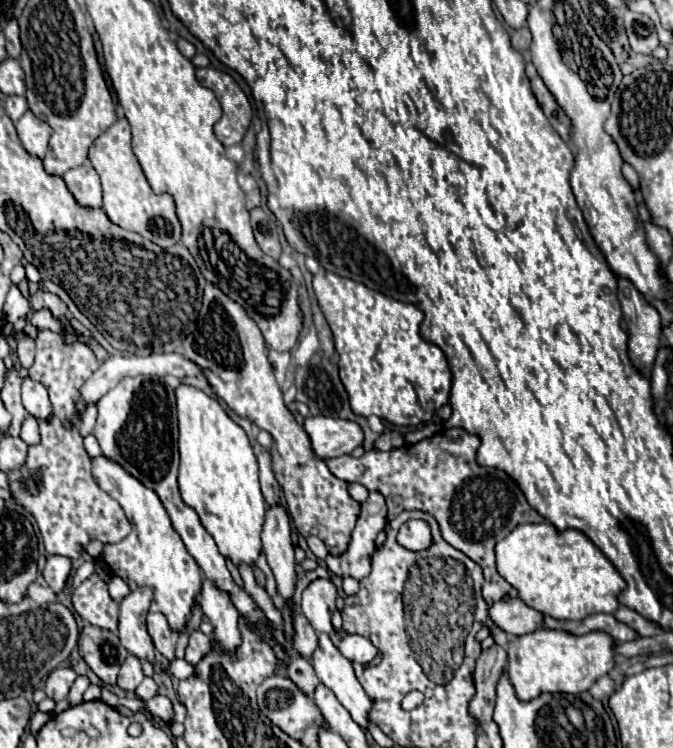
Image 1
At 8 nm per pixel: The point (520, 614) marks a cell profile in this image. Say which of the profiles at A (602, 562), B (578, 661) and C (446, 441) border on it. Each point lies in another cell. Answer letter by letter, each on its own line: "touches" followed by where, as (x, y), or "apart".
A: touches (531, 607)
B: touches (528, 633)
C: touches (499, 600)

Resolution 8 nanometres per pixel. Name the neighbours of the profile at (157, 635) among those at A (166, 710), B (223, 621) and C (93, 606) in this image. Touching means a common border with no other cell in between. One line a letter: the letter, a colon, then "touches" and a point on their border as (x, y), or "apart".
A: apart
B: apart
C: apart

